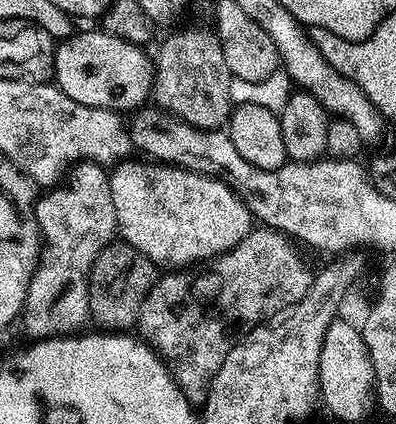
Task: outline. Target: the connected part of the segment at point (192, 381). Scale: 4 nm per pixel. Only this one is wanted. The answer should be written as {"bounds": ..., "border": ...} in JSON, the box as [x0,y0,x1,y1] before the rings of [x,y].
{"bounds":[136,227,314,406],"border":[[[254,227],[245,238],[239,243],[235,243],[235,247],[231,247],[225,253],[212,258],[211,264],[208,266],[209,273],[205,273],[202,277],[197,277],[194,281],[189,281],[188,272],[185,271],[169,271],[166,275],[158,276],[157,282],[151,287],[151,291],[147,291],[147,299],[143,299],[143,307],[141,313],[137,317],[136,328],[139,330],[140,336],[148,341],[150,346],[156,349],[156,352],[163,358],[166,366],[171,370],[174,382],[180,386],[181,394],[187,398],[190,406],[204,406],[211,383],[215,379],[215,375],[219,371],[219,367],[223,363],[223,359],[227,359],[227,355],[231,351],[231,347],[235,342],[244,337],[249,330],[266,321],[269,317],[275,316],[279,311],[283,311],[287,307],[291,307],[291,303],[299,303],[299,299],[303,299],[303,295],[307,295],[307,291],[313,282],[314,270],[309,269],[307,262],[301,258],[302,250],[284,233],[280,233],[277,229],[267,229],[264,227]]]}

